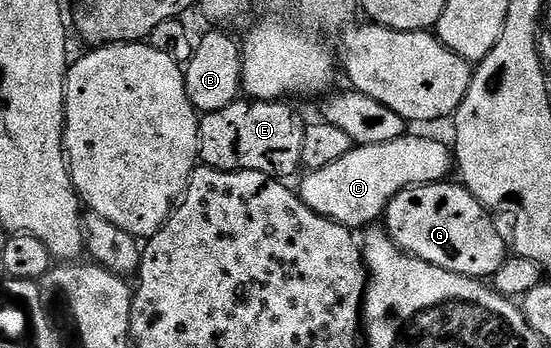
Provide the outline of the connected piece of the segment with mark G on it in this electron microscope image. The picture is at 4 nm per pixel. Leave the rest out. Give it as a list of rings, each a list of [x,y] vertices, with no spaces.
[[[443,181],[440,183],[421,183],[419,187],[409,187],[396,193],[387,204],[384,212],[384,230],[392,242],[408,255],[414,255],[428,265],[439,267],[464,277],[489,280],[508,257],[508,243],[500,232],[494,228],[495,220],[491,212],[472,197],[472,193],[461,182]]]

